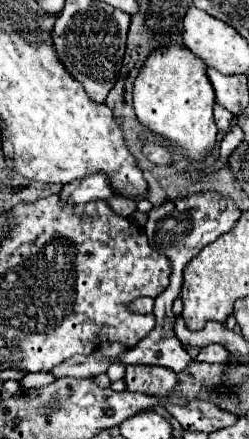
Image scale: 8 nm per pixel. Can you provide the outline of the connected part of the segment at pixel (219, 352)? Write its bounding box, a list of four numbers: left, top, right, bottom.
[185,343,233,365]

